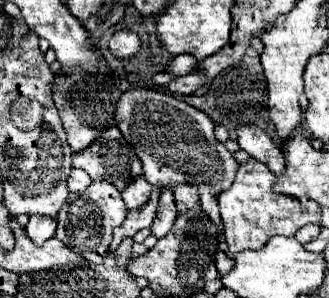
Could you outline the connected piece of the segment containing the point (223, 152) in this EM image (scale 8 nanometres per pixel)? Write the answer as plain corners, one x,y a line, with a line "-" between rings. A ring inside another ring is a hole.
131,88
123,92
115,108
115,120
125,140
129,140
137,152
145,180
153,186
169,188
175,184
197,184
203,210
221,228
217,196
233,184
239,164
231,152
215,140
213,120
187,102
153,88

